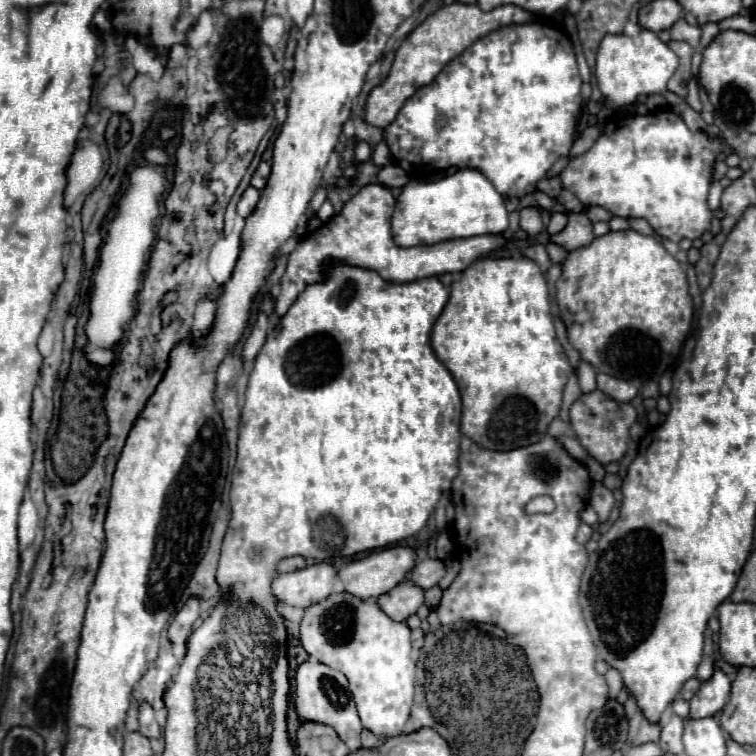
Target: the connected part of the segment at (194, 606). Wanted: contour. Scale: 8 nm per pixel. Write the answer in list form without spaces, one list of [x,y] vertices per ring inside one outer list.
[[[189,597],[189,601],[185,601],[185,605],[177,611],[173,623],[169,625],[169,641],[175,645],[183,645],[189,637],[189,633],[193,631],[195,621],[199,619],[199,611],[201,611],[201,601],[197,597]]]

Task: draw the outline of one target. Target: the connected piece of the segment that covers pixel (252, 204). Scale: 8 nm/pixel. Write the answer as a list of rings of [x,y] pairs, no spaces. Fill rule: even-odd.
[[[247,187],[245,193],[243,193],[243,197],[241,197],[241,201],[239,201],[239,205],[237,205],[237,213],[241,217],[251,215],[251,211],[255,211],[259,199],[261,199],[261,193],[257,189],[253,189],[253,187]]]

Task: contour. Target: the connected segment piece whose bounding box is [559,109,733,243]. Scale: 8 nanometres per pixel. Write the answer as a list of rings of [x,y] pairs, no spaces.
[[[661,109],[655,113],[629,115],[615,121],[613,129],[605,129],[589,151],[571,159],[559,177],[563,189],[569,189],[573,195],[577,195],[585,207],[601,206],[619,217],[643,217],[657,235],[679,243],[681,239],[699,239],[711,229],[713,213],[707,205],[707,197],[713,181],[713,165],[719,153],[733,153],[721,135],[713,137],[705,131],[691,131],[677,113],[671,109]]]

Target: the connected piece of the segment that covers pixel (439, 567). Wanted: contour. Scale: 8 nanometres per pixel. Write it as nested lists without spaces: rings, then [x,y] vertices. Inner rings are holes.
[[[423,559],[419,561],[411,573],[409,573],[409,581],[415,583],[417,587],[423,587],[423,591],[431,589],[433,585],[437,585],[437,581],[445,575],[445,565],[441,561],[433,561],[433,559]]]

